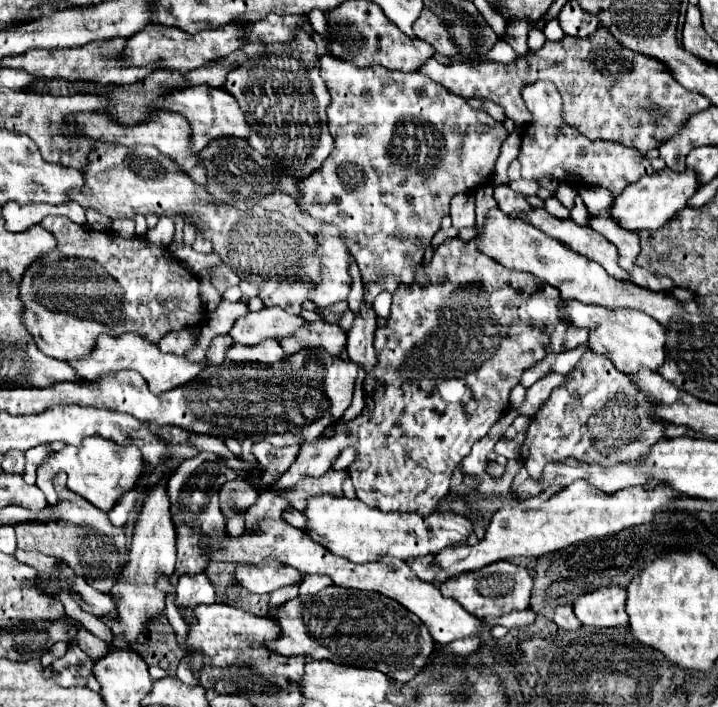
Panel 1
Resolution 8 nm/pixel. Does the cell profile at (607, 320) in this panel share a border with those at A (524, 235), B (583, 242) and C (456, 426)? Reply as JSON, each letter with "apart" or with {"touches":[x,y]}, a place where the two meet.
{"A":{"touches":[617,309]},"B":"apart","C":{"touches":[572,325]}}

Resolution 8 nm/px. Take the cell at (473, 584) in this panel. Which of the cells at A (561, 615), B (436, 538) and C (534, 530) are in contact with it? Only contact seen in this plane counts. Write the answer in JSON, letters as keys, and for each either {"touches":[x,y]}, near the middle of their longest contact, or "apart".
{"A":"apart","B":"apart","C":{"touches":[474,571]}}

